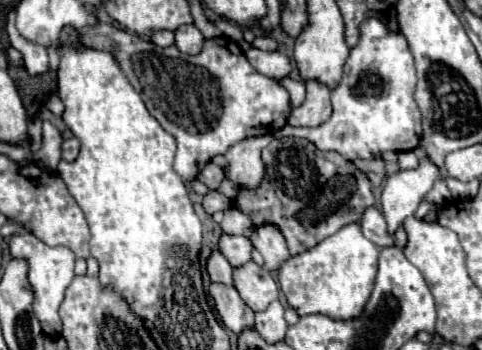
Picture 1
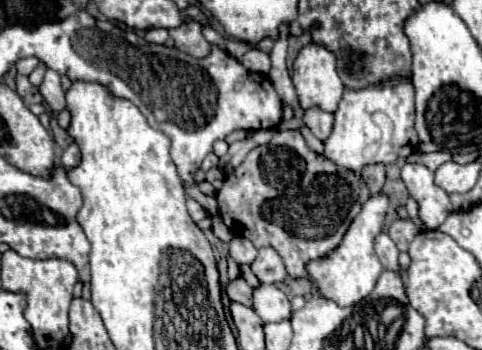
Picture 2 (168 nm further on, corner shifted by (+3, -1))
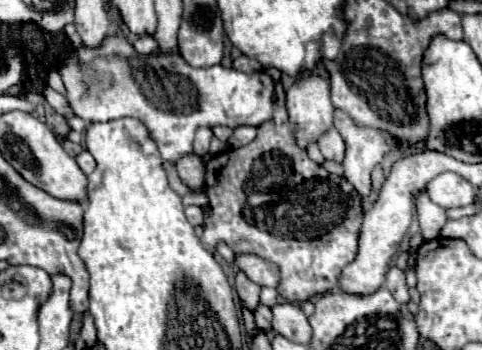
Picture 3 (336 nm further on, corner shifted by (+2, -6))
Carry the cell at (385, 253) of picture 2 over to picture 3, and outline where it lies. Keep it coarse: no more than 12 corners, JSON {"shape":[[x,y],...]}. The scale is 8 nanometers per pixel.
{"shape":[[389,267],[385,287],[391,295],[407,303],[405,271]]}

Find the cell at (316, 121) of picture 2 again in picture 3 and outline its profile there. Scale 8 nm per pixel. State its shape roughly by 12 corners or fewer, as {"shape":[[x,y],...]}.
{"shape":[[335,127],[321,135],[325,159],[341,163],[345,145]]}

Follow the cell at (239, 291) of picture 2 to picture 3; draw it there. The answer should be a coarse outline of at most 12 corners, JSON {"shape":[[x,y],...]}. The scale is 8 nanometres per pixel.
{"shape":[[263,303],[253,309],[255,325],[271,329],[271,309]]}

